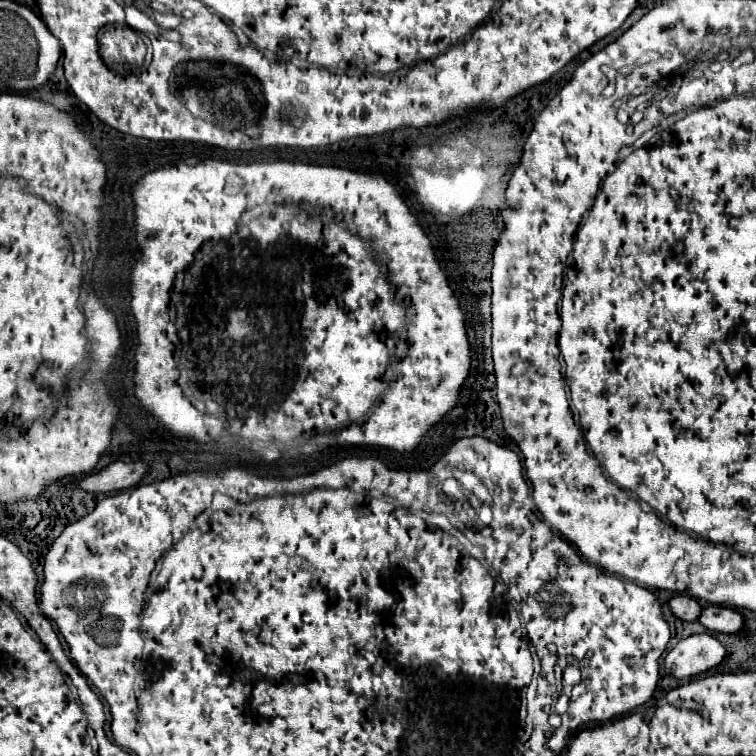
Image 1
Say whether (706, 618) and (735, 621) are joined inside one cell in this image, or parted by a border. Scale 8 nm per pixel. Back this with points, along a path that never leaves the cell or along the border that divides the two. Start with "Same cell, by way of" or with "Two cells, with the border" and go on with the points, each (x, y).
Same cell, by way of (721, 622)

